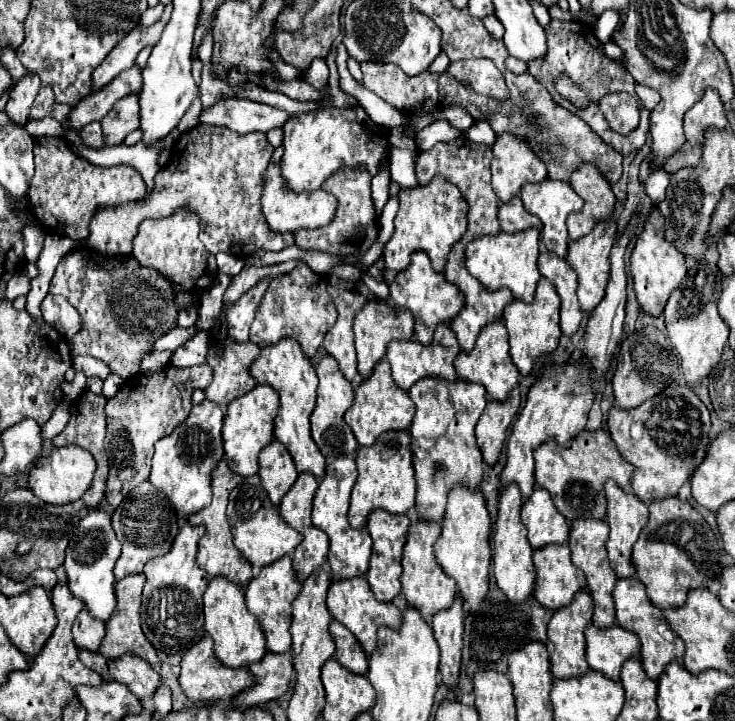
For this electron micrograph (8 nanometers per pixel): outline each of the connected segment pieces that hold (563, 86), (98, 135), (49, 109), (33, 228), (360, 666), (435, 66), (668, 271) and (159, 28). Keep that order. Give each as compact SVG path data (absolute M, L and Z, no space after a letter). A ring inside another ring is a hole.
M563 76L563 78L559 78L557 82L555 82L555 86L557 86L557 92L561 92L565 98L569 98L575 106L587 106L589 104L589 98L567 78L567 76Z
M91 122L91 124L83 126L83 128L79 130L79 134L81 134L83 142L85 142L87 146L91 146L91 148L103 148L103 146L105 146L105 142L103 142L103 130L101 130L99 122Z
M41 86L35 102L33 102L33 108L31 108L31 120L35 118L45 118L45 116L53 116L53 110L55 110L55 98L53 98L53 90L51 86Z
M39 224L25 226L23 238L25 238L25 258L27 258L27 262L37 262L41 246L43 246L43 234L39 230Z
M331 620L329 632L337 644L337 652L335 652L337 662L341 662L347 670L355 674L367 674L367 654L363 652L357 638L337 620Z
M442 51L432 62L431 66L429 66L429 71L433 72L434 74L442 74L447 70L449 63L450 60L448 56Z
M655 208L651 212L649 220L645 222L641 234L637 236L635 250L631 254L631 264L629 264L631 274L633 274L633 288L635 288L635 294L637 294L637 302L639 302L641 310L651 314L651 316L661 316L663 314L663 306L667 304L667 298L671 296L673 290L679 288L681 280L687 274L683 254L675 246L671 246L663 236L663 224L665 224L663 216Z
M171 4L165 6L159 22L155 22L153 26L149 26L149 28L145 28L145 26L135 26L135 30L131 30L131 32L119 42L119 46L115 46L115 50L111 50L111 54L107 54L107 58L95 68L91 92L99 92L101 86L107 86L107 82L111 82L113 78L117 78L123 70L131 68L131 66L135 64L137 54L139 54L147 44L159 42L161 32L163 32L165 24L169 22L169 16L171 16Z

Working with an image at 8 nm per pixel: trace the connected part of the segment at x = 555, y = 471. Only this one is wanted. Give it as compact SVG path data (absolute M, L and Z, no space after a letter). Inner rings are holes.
M599 428L595 432L581 432L567 446L557 446L555 442L545 442L535 450L535 480L541 488L549 490L555 508L573 522L575 518L607 518L607 498L603 494L603 482L615 480L621 488L631 482L633 466L623 462L619 450L615 450L615 442L611 442L611 434L607 428Z

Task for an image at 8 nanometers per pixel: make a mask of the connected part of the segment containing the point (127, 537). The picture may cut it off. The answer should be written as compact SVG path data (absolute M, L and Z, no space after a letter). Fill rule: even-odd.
M143 482L141 486L133 488L127 494L127 498L123 500L123 504L115 508L115 514L111 516L111 520L113 520L113 530L117 534L117 540L123 544L123 552L113 570L117 580L121 580L129 574L143 572L143 566L151 558L167 554L167 550L171 548L171 542L175 540L175 536L179 532L177 516L175 516L171 502L167 500L167 496L161 490L151 486L151 482Z

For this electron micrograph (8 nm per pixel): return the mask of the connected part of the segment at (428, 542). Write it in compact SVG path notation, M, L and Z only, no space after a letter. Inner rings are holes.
M419 520L419 522L411 524L409 534L407 534L407 542L403 548L403 574L401 574L403 596L407 600L407 606L419 610L419 614L425 618L425 622L431 622L431 618L439 610L451 608L457 598L455 580L449 578L435 562L433 544L437 542L437 538L439 538L439 524Z

